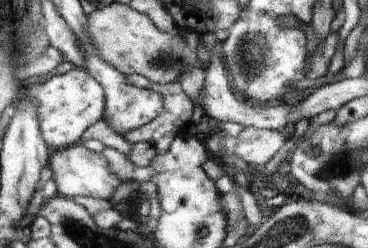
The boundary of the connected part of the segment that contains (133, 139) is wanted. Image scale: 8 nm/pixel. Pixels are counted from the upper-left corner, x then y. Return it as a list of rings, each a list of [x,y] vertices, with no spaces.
[[[139,74],[129,75],[128,80],[138,88],[161,93],[164,98],[164,112],[148,124],[131,129],[123,138],[131,144],[145,142],[154,145],[165,135],[183,136],[193,113],[192,98],[185,93],[183,86],[178,81],[158,84]]]

